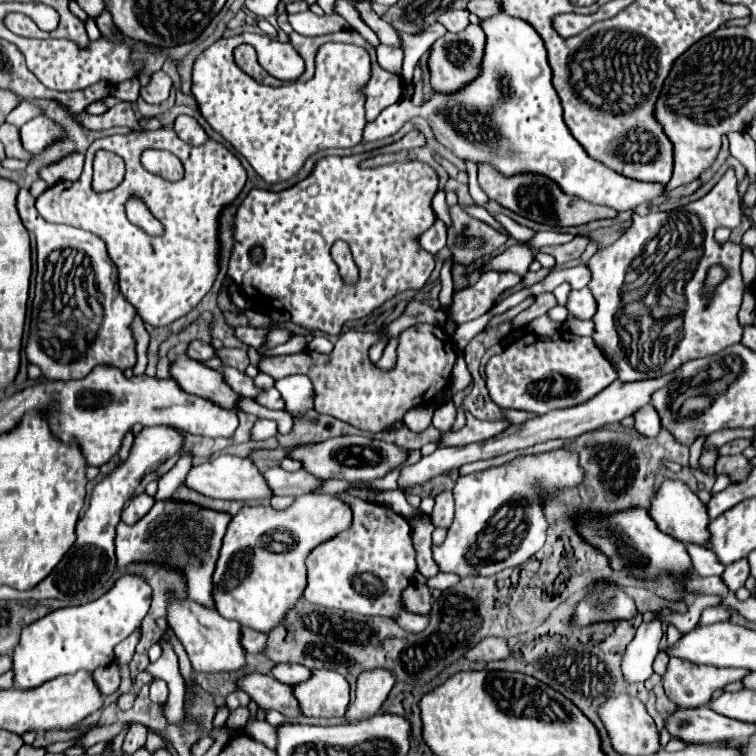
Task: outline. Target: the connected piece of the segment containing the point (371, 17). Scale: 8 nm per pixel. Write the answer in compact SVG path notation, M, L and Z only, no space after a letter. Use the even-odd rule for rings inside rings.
M354 1L354 7L356 7L356 11L360 13L360 19L378 35L380 43L400 47L400 39L398 39L396 31L372 11L372 5L370 5L368 1Z

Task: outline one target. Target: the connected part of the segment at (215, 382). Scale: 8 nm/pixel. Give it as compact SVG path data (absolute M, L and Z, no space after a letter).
M178 355L172 365L170 365L170 377L176 379L176 383L180 385L180 389L204 397L204 399L212 399L214 403L222 405L222 407L236 407L236 399L240 397L238 393L234 393L220 371L214 371L206 365L202 365L200 361L190 359L188 355Z

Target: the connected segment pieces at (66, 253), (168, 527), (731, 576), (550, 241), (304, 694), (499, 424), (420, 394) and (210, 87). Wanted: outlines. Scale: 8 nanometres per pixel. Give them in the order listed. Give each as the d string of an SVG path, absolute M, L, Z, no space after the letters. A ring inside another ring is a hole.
M26 187L20 189L16 207L20 213L20 219L24 227L36 235L36 247L38 247L38 275L36 275L36 297L32 307L32 319L30 319L30 339L26 347L28 361L38 365L46 379L82 379L92 371L92 367L98 365L112 365L120 371L126 371L136 365L136 341L132 335L132 321L136 317L136 309L122 297L118 289L118 271L112 259L108 257L106 245L98 235L92 235L84 229L68 227L68 225L54 225L40 217L40 213L34 207L34 197ZM74 309L88 309L94 311L94 321L86 321L80 315L74 313Z
M170 499L154 503L154 507L140 519L140 523L128 527L126 523L118 523L116 525L116 559L118 559L118 567L126 567L132 561L150 561L150 563L168 563L168 565L176 565L184 571L186 581L188 581L188 599L202 603L206 607L212 607L212 573L218 561L218 551L222 545L222 537L226 533L226 527L230 523L230 515L228 513L218 513L218 511L210 511L210 509L200 509L198 505L192 503L174 503Z
M740 559L740 561L732 563L732 565L728 565L728 567L724 569L724 573L720 575L720 579L724 581L724 585L726 585L732 593L736 593L736 591L744 585L744 581L748 579L748 575L750 575L748 561L746 561L746 559Z
M540 231L536 233L536 237L532 239L532 247L538 249L538 245L562 245L562 243L568 243L572 241L574 235L570 233L558 233L558 231Z
M312 669L312 675L292 687L306 717L342 717L350 701L348 681L336 671Z
M466 412L467 422L464 429L460 431L448 431L442 435L442 443L452 447L452 445L470 445L470 443L478 443L490 437L500 435L502 431L506 431L510 427L508 419L498 419L498 421L478 421L474 419L469 412Z
M420 323L400 333L398 361L390 371L382 371L368 359L368 349L376 339L376 333L348 331L340 335L330 355L306 349L294 355L264 357L260 359L260 371L268 373L274 381L296 373L306 375L316 393L316 413L332 415L362 431L380 433L400 421L412 407L426 403L428 397L432 401L434 395L442 391L446 383L450 383L456 353L452 339L446 335L446 331L442 331L442 327Z
M242 33L236 37L228 39L218 39L212 43L208 49L204 49L198 59L194 61L194 71L192 71L192 93L198 101L198 109L204 115L206 121L210 121L210 127L214 131L220 131L222 137L240 151L242 157L252 163L254 171L268 183L280 183L298 173L298 169L304 165L304 161L324 149L330 147L354 147L362 141L362 131L364 131L364 95L362 87L370 79L370 57L368 51L356 45L346 45L346 43L324 43L320 45L316 53L316 73L312 79L300 83L298 79L290 81L288 85L282 87L268 87L252 77L248 77L234 61L234 49L242 43L248 43L256 49L260 55L260 65L268 69L282 69L286 71L286 61L282 61L278 55L276 61L272 57L272 39L268 35L258 35L258 33Z

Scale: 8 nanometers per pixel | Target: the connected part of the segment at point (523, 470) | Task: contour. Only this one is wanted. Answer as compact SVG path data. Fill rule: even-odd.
M562 449L540 453L540 455L524 455L506 465L490 467L490 469L460 477L454 485L454 499L456 499L454 521L448 529L444 543L432 545L432 557L436 565L440 567L442 573L456 573L460 577L494 575L508 567L522 565L544 545L548 523L540 507L540 493L542 491L552 493L566 487L574 487L582 483L582 477L584 477L584 469L578 465L578 455L574 451L562 451Z

